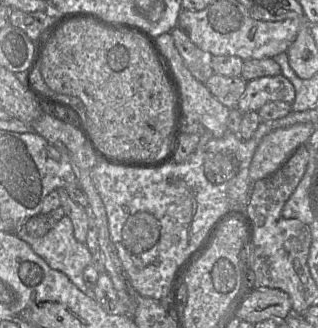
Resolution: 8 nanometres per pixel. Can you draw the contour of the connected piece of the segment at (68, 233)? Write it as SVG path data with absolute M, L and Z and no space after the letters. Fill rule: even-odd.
M65 215L62 219L57 221L54 228L48 231L43 237L30 236L25 229L21 229L16 235L26 242L50 268L64 273L80 291L94 298L94 291L86 286L83 279L84 269L92 263L92 254L85 243L76 240L73 225L68 216Z

